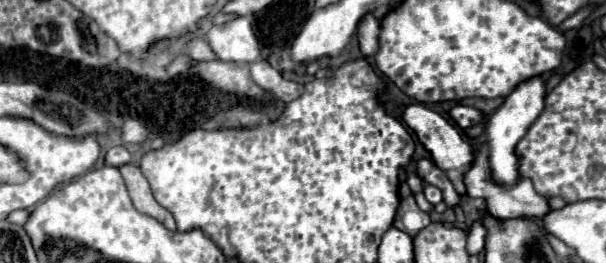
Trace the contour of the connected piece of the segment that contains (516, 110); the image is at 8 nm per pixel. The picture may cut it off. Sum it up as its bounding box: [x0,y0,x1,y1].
[486,75,546,187]

